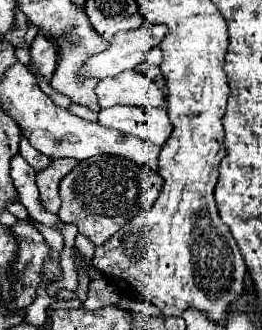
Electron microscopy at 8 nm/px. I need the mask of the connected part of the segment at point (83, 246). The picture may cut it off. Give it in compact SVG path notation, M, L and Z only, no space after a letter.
M79 235L77 239L75 239L75 247L79 249L79 253L85 257L85 259L91 259L91 255L93 255L93 243L87 239L87 237L83 237L83 235Z

